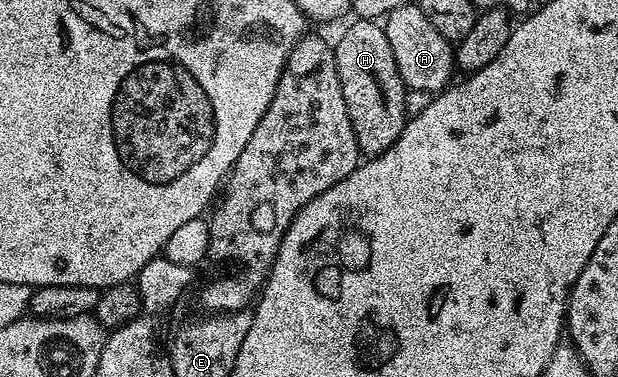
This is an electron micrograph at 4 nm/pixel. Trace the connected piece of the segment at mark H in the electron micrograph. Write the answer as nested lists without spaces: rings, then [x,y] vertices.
[[[372,19],[353,20],[354,24],[333,44],[336,73],[340,77],[340,93],[348,105],[348,121],[356,135],[356,145],[363,156],[382,155],[394,144],[404,129],[406,92],[408,90],[396,69],[392,45],[388,45],[385,26]]]

